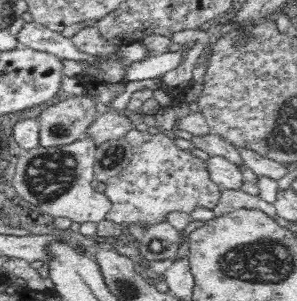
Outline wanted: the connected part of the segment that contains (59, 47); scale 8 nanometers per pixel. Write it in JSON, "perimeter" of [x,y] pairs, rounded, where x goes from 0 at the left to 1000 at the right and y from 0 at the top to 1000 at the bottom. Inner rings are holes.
{"perimeter":[[[114,63],[77,80],[57,123],[74,159],[91,156],[141,176],[165,176],[202,196],[296,199],[296,206],[313,199],[313,189],[259,166],[232,123],[205,120],[205,110],[152,93]]]}

